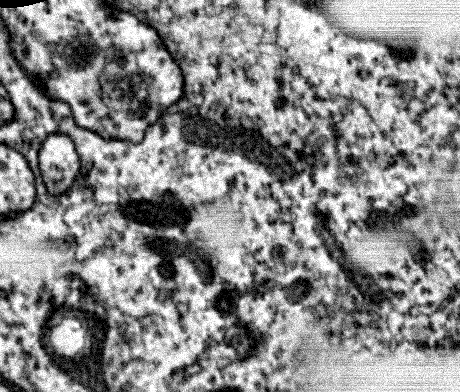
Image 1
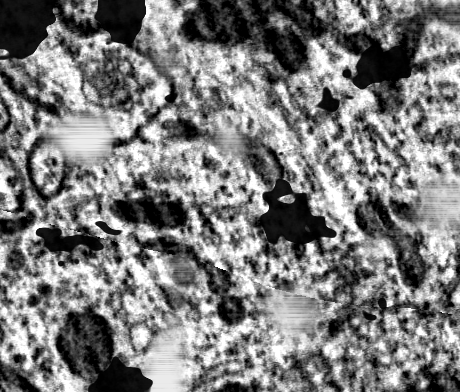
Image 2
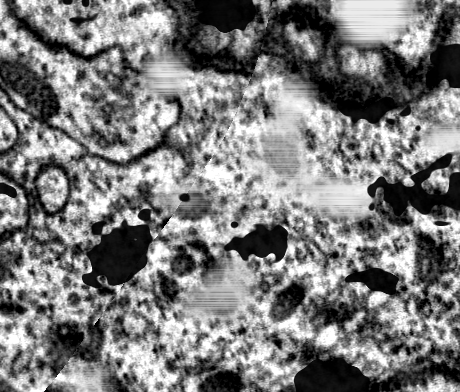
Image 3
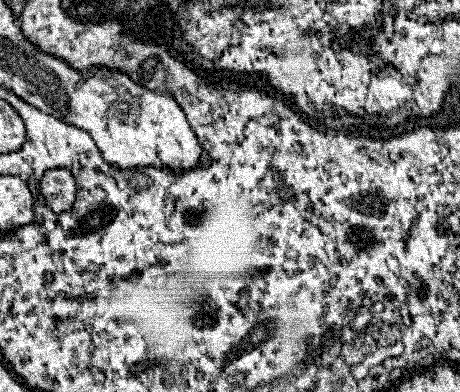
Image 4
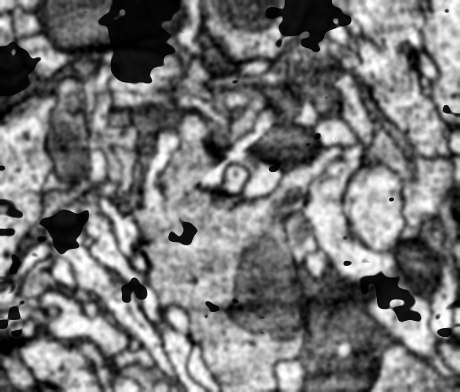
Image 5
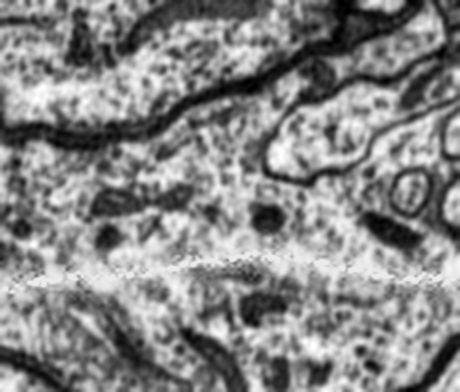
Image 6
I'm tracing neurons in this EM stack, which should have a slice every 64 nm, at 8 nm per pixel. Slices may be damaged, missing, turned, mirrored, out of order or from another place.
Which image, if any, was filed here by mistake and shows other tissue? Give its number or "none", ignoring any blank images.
5

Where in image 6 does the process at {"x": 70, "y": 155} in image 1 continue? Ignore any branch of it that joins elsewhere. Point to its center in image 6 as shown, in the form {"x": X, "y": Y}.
{"x": 410, "y": 191}

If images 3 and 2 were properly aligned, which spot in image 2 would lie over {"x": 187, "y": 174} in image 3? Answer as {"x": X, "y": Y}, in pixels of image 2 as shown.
{"x": 181, "y": 161}

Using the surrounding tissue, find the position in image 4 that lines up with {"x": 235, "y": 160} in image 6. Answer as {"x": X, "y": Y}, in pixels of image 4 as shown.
{"x": 233, "y": 161}

